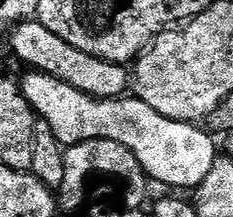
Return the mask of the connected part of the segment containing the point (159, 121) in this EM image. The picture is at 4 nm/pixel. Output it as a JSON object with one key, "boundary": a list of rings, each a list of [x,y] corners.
{"boundary":[[[31,70],[26,74],[28,76],[21,80],[23,97],[29,102],[29,106],[34,110],[36,117],[42,123],[47,124],[49,130],[53,130],[53,134],[59,139],[60,144],[70,146],[86,140],[121,142],[121,146],[125,146],[125,150],[132,152],[137,158],[137,162],[141,162],[143,171],[154,183],[156,180],[159,184],[168,184],[171,187],[168,189],[171,190],[183,190],[179,188],[187,187],[187,189],[190,189],[202,182],[208,176],[209,170],[213,170],[213,162],[217,155],[217,149],[215,149],[216,137],[206,127],[195,122],[165,118],[161,114],[157,114],[157,110],[153,110],[153,106],[145,106],[145,102],[141,102],[138,98],[130,98],[131,100],[127,100],[128,98],[98,100],[57,78],[47,76],[44,72]]]}

